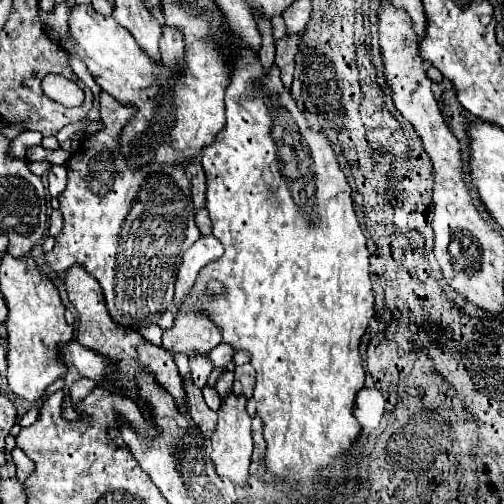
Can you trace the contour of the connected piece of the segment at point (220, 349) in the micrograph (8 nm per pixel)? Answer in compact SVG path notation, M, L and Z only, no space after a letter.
M220 343L218 347L214 347L214 349L208 353L208 357L212 359L214 367L226 367L226 365L232 361L234 353L236 353L234 347L230 347L228 343Z

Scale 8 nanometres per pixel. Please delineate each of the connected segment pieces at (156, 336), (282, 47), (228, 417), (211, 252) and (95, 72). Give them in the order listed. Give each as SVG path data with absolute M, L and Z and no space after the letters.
M154 323L142 325L138 331L140 331L140 335L142 335L144 339L148 339L150 343L154 343L154 345L160 345L160 343L162 343L162 329L160 329L158 325L154 325Z
M284 35L276 41L276 65L280 67L282 83L286 87L292 85L292 73L294 73L294 59L298 53L300 35Z
M228 391L228 395L222 397L222 405L218 409L218 425L210 437L210 457L214 461L218 475L228 477L236 485L244 485L248 477L250 455L252 455L252 427L250 415L246 411L246 397Z
M210 233L200 237L186 253L184 253L184 261L180 265L178 271L178 279L176 279L176 295L174 295L174 305L178 307L184 297L188 295L188 291L194 287L194 281L198 277L198 271L210 263L210 259L220 257L224 251L222 243Z
M92 3L72 5L68 23L76 43L74 53L86 63L94 81L120 103L134 105L138 111L136 119L130 125L126 125L120 139L120 145L124 149L124 155L128 157L130 167L140 167L152 161L184 163L186 159L194 159L206 145L210 145L216 139L218 131L224 127L224 89L230 81L226 55L222 53L218 43L194 41L190 47L186 47L186 73L178 79L172 75L172 71L166 71L162 63L156 65L152 59L148 59L148 55L138 47L134 37L126 29L122 29L122 25L118 25L112 15L106 17L94 11Z

